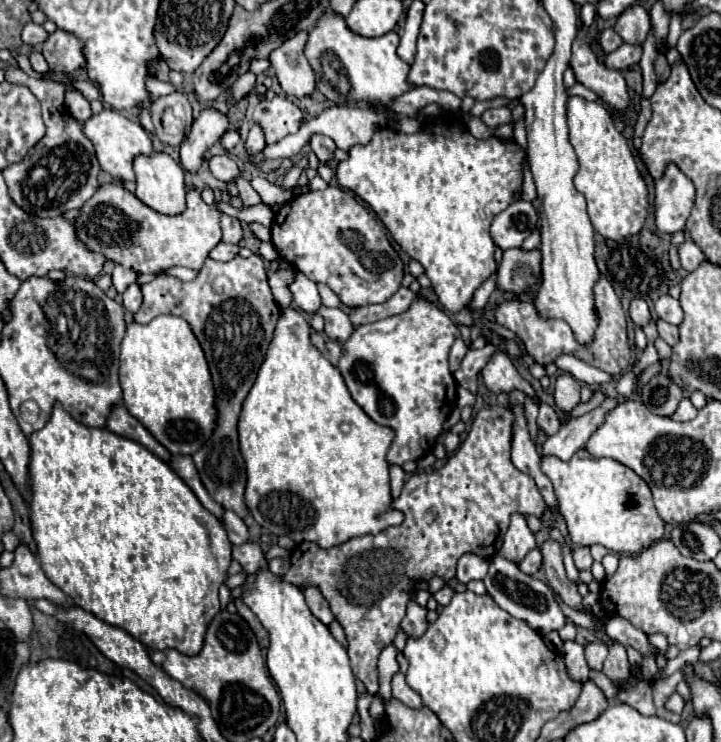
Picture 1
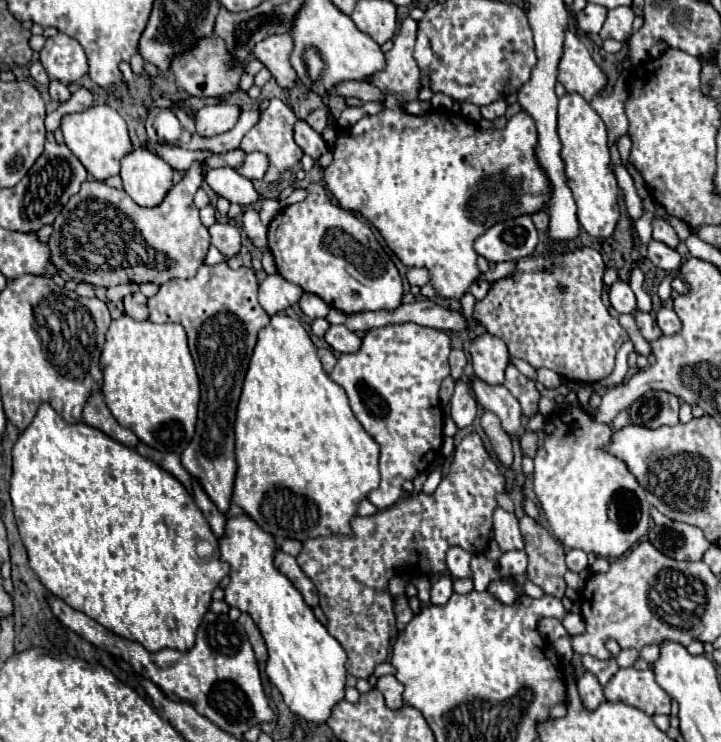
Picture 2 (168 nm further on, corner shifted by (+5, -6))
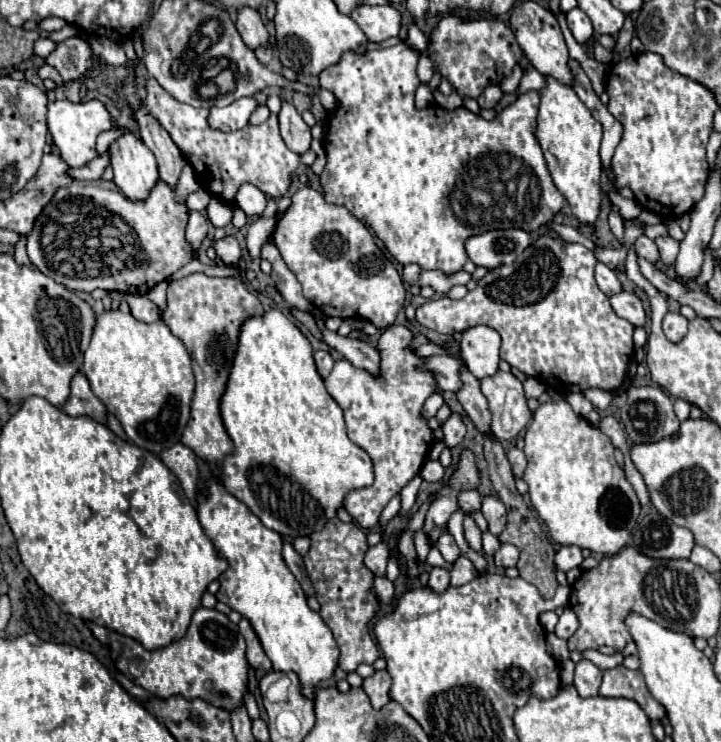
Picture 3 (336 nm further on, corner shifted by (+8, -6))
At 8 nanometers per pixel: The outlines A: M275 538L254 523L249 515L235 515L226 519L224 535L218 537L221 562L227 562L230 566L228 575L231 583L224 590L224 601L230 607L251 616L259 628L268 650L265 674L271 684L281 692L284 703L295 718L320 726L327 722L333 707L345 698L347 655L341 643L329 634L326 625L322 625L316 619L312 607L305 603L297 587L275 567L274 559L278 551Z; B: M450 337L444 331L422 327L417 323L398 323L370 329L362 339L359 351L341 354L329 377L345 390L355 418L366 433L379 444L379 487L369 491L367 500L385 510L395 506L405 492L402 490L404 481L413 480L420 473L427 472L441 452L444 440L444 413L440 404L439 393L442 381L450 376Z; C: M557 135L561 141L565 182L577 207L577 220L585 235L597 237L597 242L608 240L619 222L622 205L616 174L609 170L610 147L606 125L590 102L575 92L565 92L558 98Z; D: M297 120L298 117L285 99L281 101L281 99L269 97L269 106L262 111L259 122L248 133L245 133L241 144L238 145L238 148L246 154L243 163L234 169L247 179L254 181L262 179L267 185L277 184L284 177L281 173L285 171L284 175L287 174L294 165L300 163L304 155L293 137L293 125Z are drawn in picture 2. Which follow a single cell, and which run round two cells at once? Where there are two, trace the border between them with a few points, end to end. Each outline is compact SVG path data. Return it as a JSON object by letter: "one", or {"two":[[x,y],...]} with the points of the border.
{"A":"one","B":"one","C":"one","D":{"two":[[246,154],[260,151],[266,156],[268,166],[262,178]]}}

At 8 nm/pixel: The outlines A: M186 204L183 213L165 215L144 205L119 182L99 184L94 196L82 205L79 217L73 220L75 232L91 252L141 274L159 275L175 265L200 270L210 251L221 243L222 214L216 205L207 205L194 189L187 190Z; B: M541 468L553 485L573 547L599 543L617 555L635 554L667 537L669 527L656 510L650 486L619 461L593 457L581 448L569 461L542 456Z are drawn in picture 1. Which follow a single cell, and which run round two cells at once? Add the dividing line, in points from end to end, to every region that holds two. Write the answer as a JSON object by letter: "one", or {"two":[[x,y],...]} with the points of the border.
{"A":"one","B":"one"}

